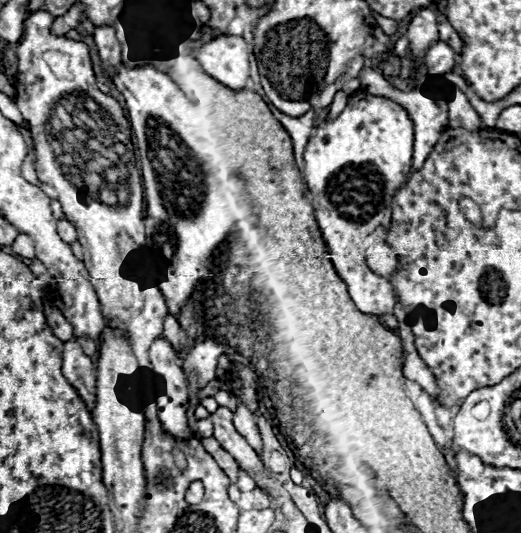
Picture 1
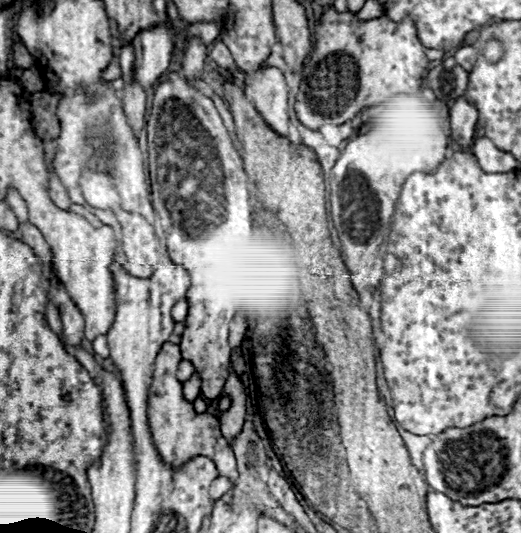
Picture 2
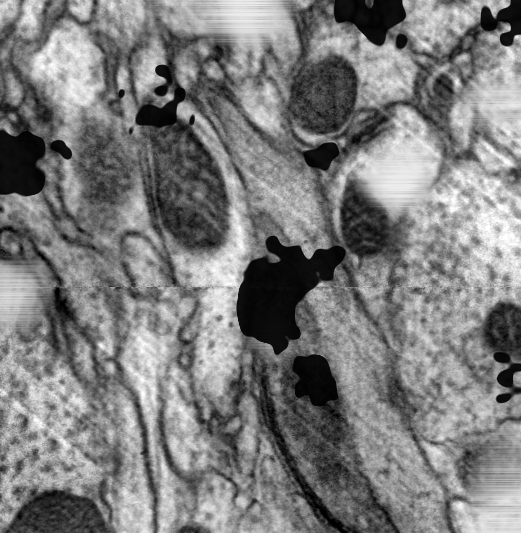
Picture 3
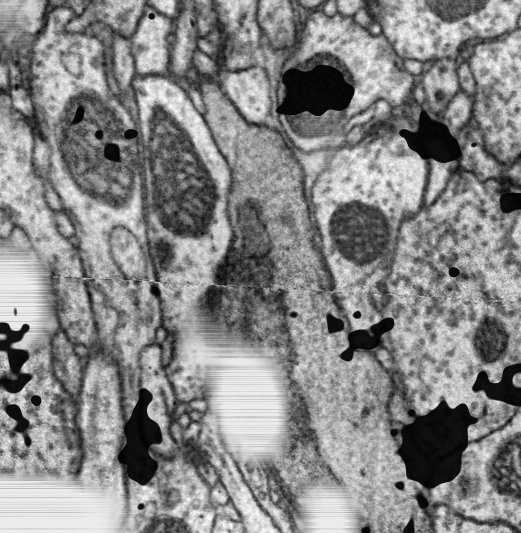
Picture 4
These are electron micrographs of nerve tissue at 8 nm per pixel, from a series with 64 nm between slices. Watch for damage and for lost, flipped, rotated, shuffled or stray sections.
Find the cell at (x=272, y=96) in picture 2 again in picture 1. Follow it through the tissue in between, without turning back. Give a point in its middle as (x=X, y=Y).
(x=227, y=58)

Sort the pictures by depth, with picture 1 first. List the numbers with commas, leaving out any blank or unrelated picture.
1, 4, 3, 2

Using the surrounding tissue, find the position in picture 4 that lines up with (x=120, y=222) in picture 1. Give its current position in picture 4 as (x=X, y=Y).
(x=119, y=224)

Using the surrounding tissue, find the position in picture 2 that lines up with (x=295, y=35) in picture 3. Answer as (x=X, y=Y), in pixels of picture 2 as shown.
(x=302, y=21)

